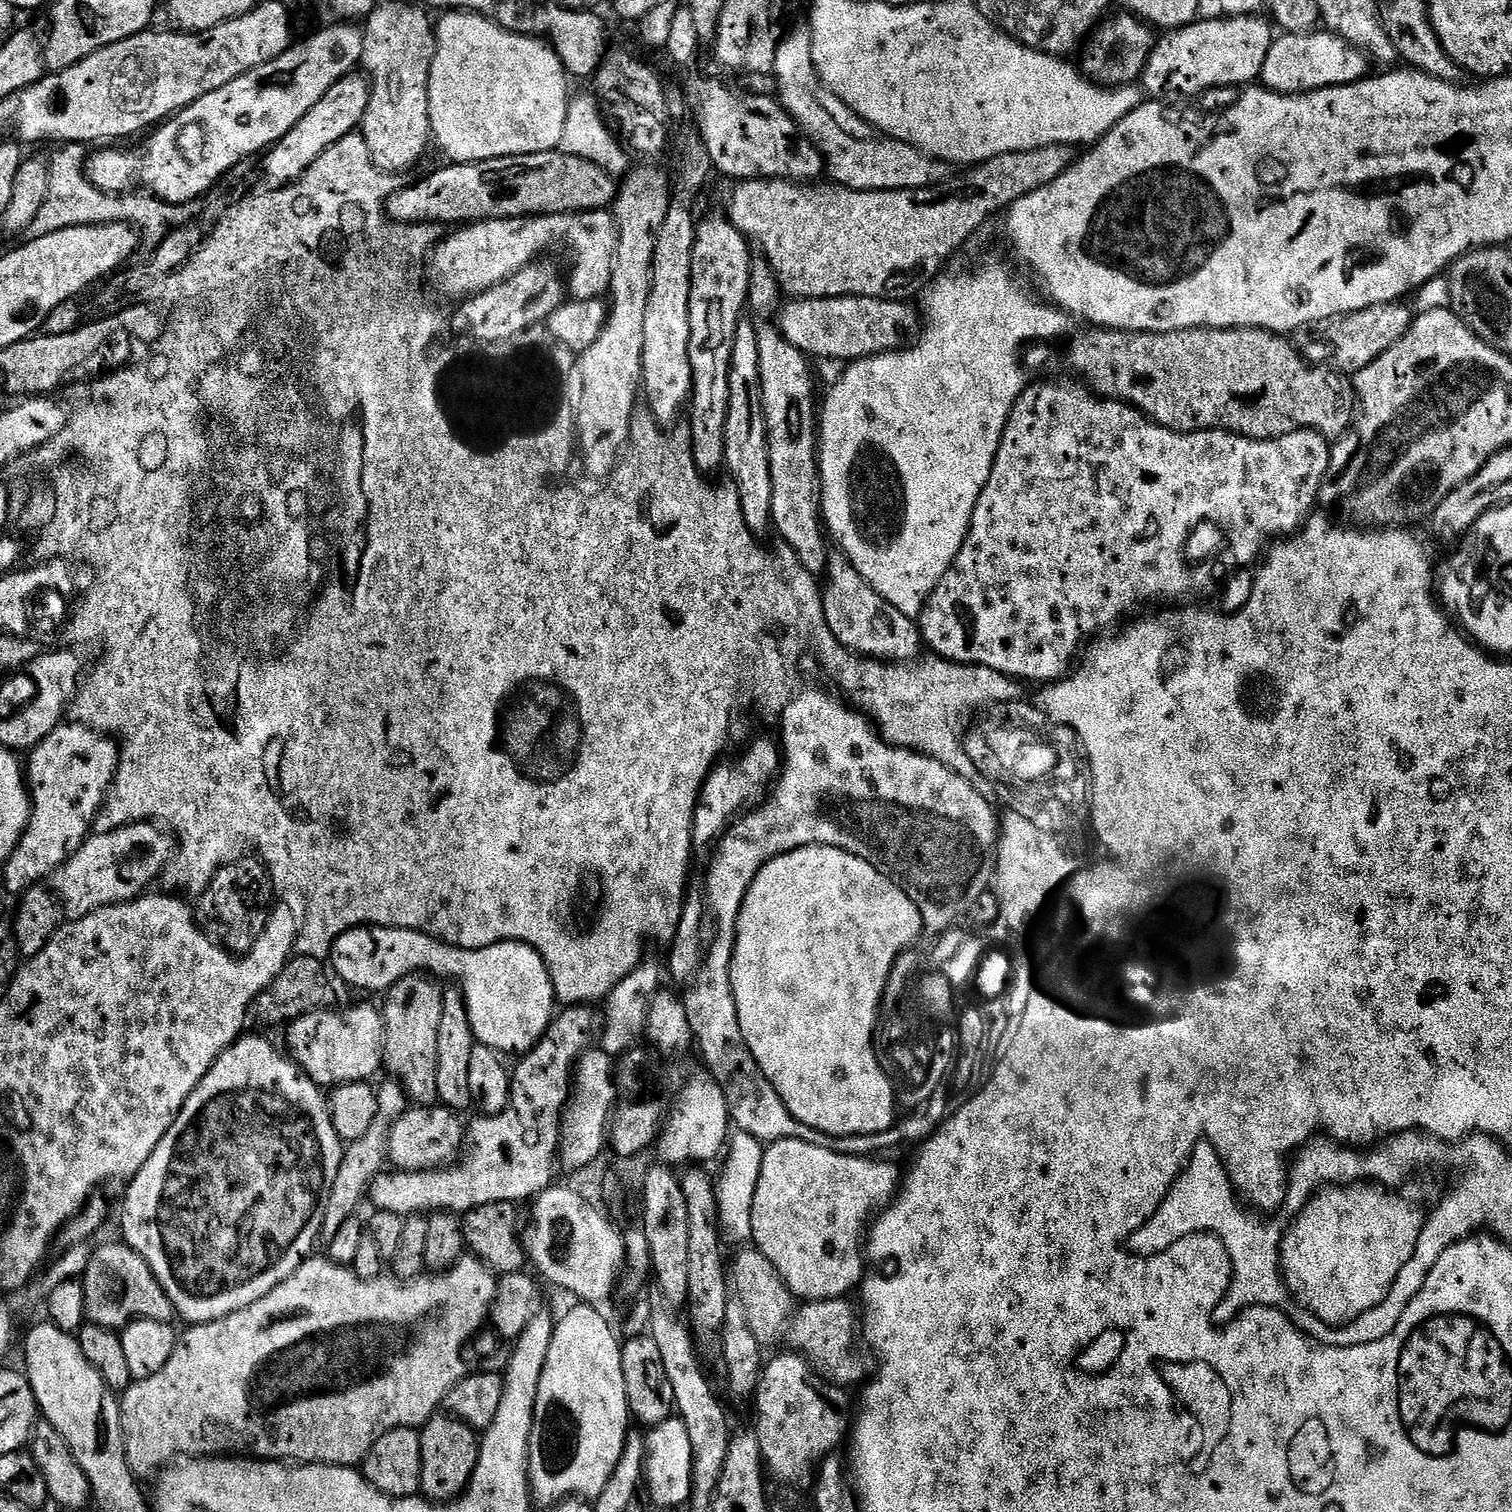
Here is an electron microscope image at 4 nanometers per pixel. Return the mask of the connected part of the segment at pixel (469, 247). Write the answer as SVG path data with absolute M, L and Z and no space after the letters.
M611 211L481 220L457 227L453 232L456 232L453 236L445 235L437 243L426 260L427 271L428 268L432 271L437 286L452 296L471 298L477 292L502 284L528 264L539 261L543 257L540 255L551 248L565 248L572 255L572 273L566 276L566 288L571 299L598 300L612 287L618 230Z

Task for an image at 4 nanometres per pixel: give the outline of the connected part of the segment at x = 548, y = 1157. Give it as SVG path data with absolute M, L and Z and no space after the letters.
M568 1006L563 1011L553 1019L552 1025L546 1030L543 1038L528 1052L523 1053L517 1059L520 1061L517 1062L516 1068L514 1064L511 1069L512 1093L506 1110L493 1116L477 1115L477 1120L467 1125L466 1147L458 1162L453 1162L443 1168L431 1168L428 1172L399 1170L381 1172L379 1178L366 1193L370 1204L372 1200L373 1209L393 1212L405 1218L433 1212L467 1214L474 1212L478 1206L486 1206L494 1202L510 1202L511 1204L521 1202L520 1200L531 1202L542 1195L547 1188L553 1187L555 1180L552 1179L555 1178L556 1172L558 1173L562 1125L572 1094L574 1069L580 1061L580 1055L588 1051L602 1028L602 1016L595 1007Z

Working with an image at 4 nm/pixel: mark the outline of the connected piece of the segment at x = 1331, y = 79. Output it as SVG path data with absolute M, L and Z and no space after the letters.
M1313 30L1297 36L1277 35L1270 46L1270 54L1266 54L1266 66L1262 66L1260 80L1263 87L1272 92L1295 96L1298 92L1313 92L1363 80L1369 71L1367 68L1370 68L1368 57L1347 44L1341 36L1327 30Z

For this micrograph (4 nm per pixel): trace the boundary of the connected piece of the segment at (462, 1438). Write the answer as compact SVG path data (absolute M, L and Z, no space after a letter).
M437 1414L419 1429L422 1438L420 1492L433 1502L451 1502L464 1495L480 1460L481 1437L477 1429L451 1414Z

